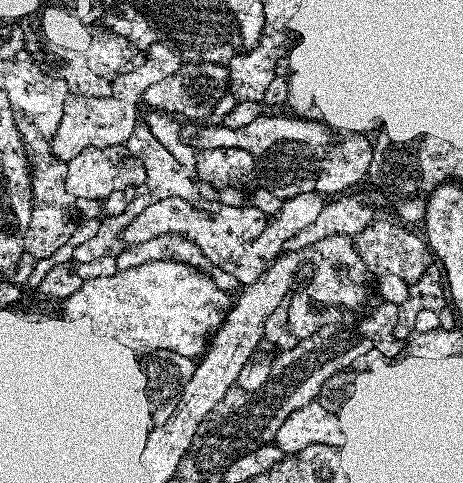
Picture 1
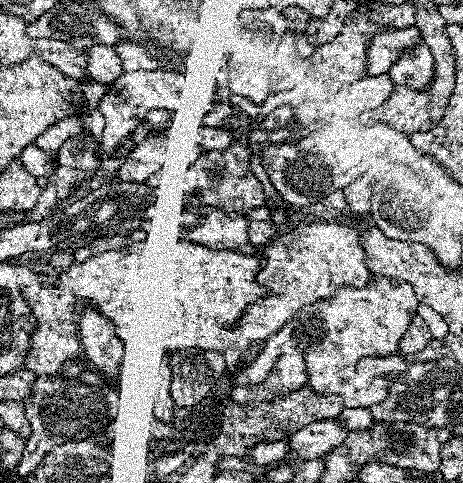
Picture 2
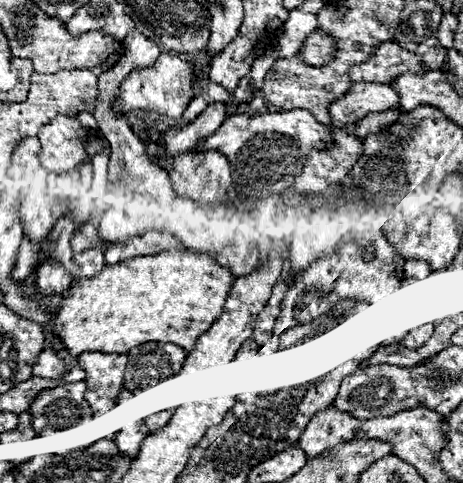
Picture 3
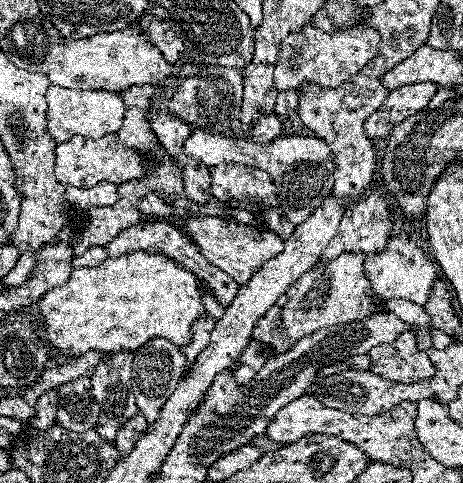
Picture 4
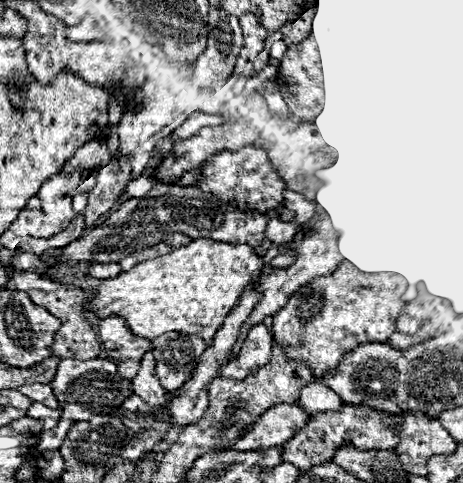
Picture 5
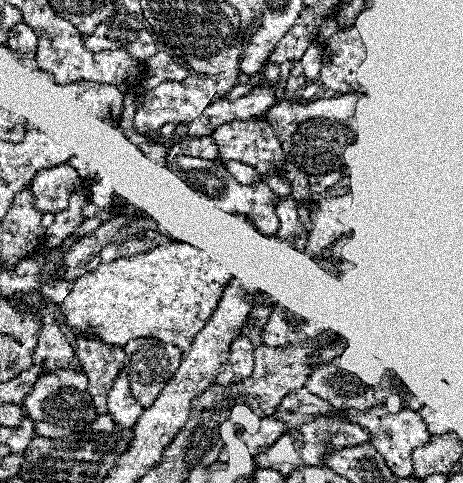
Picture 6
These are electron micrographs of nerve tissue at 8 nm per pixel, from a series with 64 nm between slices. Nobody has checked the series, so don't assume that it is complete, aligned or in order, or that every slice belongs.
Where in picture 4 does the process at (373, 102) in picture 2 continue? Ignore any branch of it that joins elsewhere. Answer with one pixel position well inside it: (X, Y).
(405, 101)

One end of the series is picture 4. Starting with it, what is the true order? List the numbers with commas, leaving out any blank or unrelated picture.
4, 1, 3, 6, 5, 2

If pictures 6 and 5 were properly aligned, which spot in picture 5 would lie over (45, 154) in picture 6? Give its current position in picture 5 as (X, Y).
(57, 149)

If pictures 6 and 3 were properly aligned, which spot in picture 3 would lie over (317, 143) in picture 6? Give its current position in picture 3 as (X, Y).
(263, 158)

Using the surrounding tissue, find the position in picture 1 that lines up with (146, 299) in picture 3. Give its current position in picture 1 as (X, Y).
(157, 306)

